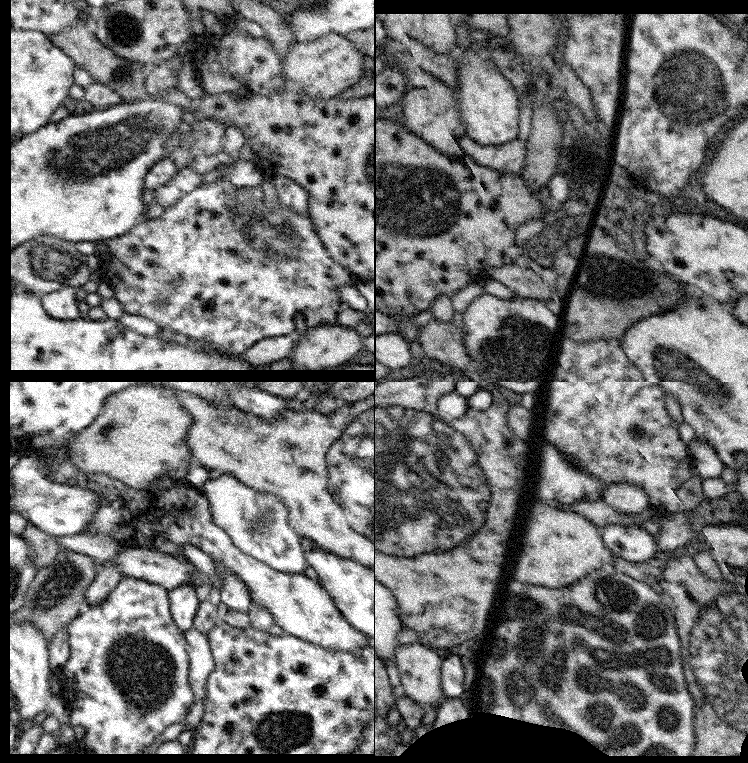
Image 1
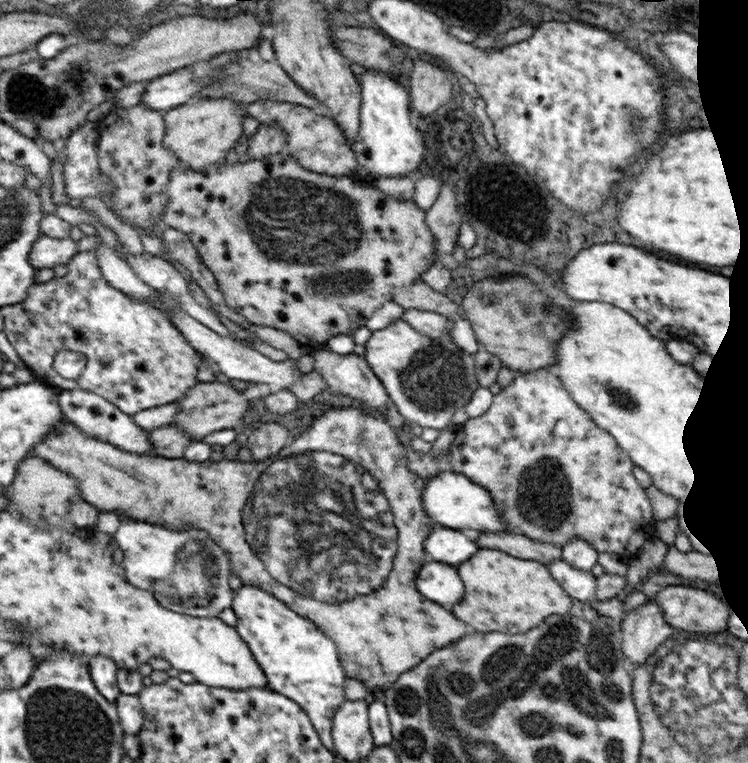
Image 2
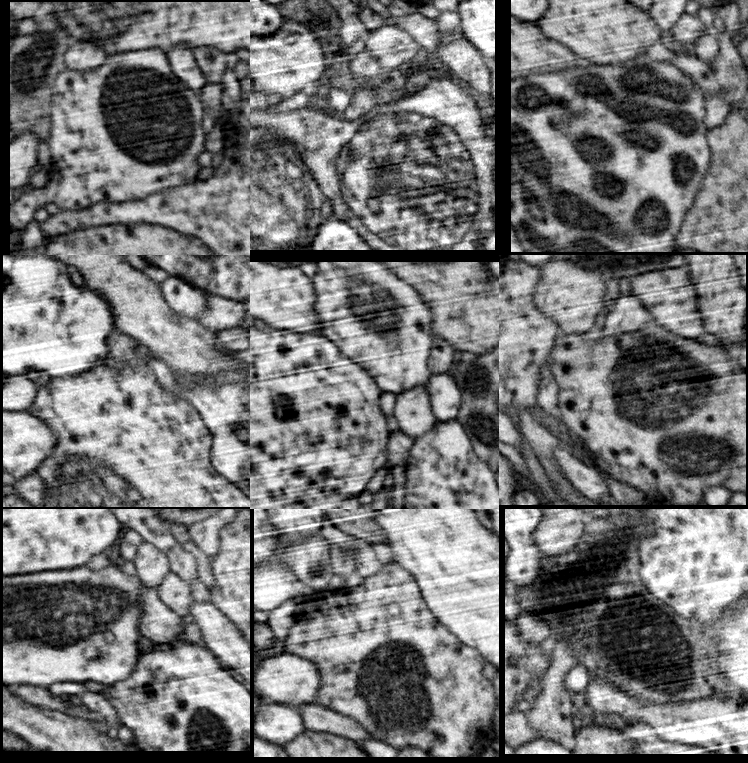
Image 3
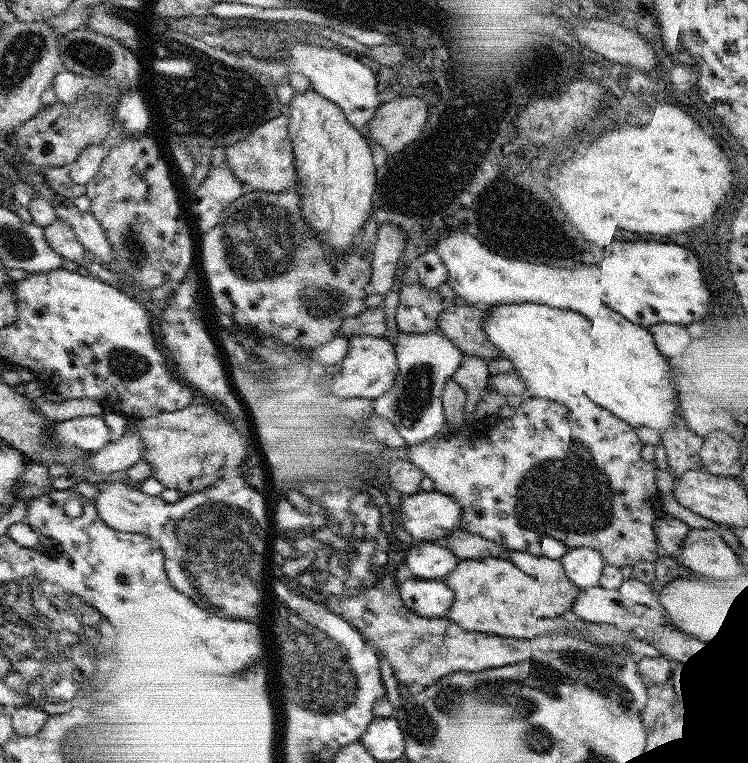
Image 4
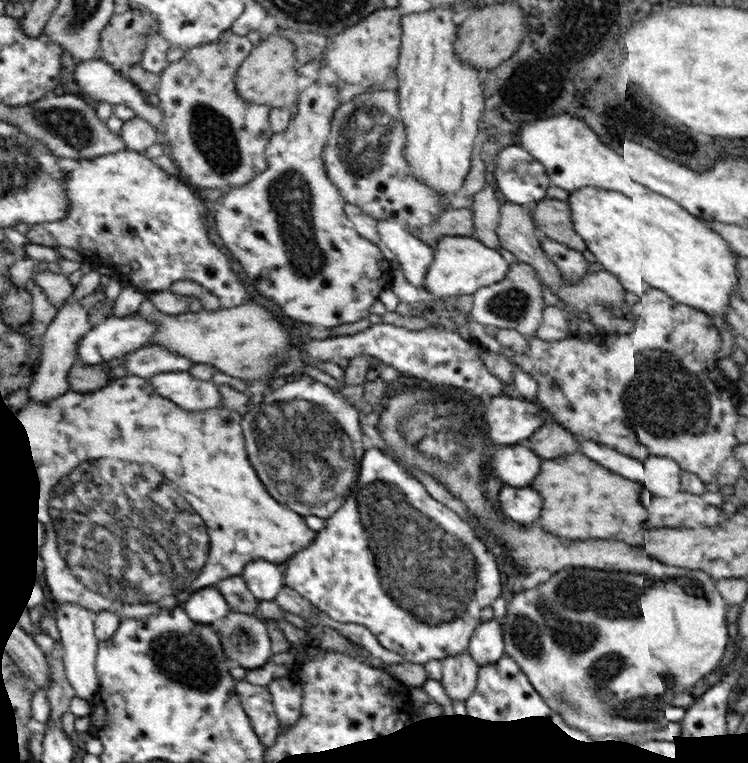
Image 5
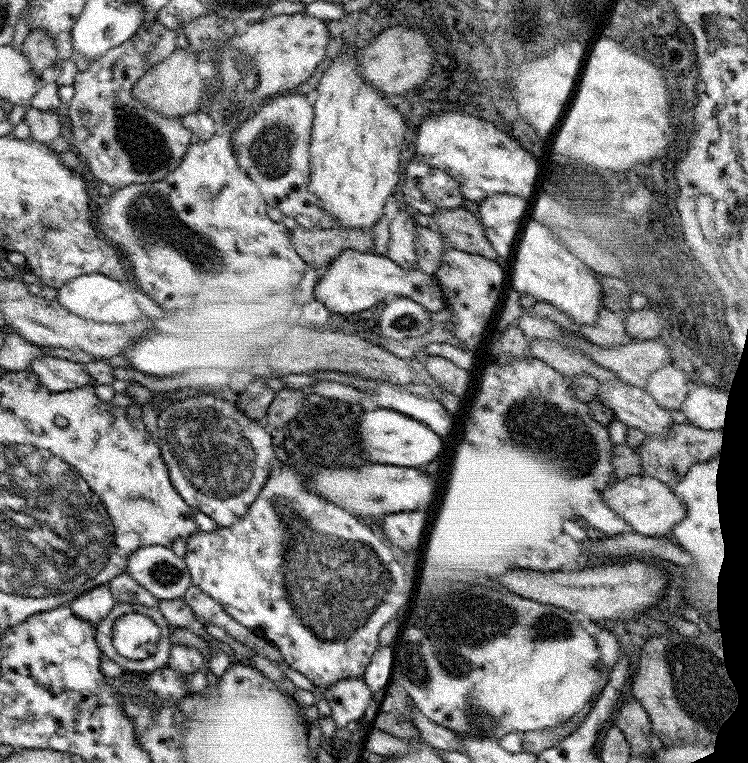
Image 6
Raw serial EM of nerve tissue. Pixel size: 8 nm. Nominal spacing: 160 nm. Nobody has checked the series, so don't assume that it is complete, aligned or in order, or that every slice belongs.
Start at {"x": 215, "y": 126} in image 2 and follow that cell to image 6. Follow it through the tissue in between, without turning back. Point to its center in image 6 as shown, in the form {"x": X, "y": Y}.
{"x": 175, "y": 88}

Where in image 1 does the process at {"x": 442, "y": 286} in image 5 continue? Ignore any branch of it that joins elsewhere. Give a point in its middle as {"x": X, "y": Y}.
{"x": 524, "y": 354}

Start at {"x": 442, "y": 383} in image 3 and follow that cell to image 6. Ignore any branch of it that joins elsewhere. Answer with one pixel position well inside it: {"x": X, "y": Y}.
{"x": 379, "y": 673}

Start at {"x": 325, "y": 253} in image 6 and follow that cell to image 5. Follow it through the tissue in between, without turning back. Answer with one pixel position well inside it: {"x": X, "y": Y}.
{"x": 459, "y": 222}

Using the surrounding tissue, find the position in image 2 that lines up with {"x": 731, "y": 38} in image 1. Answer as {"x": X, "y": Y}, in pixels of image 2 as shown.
{"x": 668, "y": 73}

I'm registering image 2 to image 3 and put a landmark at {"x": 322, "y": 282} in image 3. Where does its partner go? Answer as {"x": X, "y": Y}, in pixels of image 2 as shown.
{"x": 242, "y": 626}

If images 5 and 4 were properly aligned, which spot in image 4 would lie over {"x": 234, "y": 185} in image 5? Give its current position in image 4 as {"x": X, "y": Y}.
{"x": 155, "y": 289}

